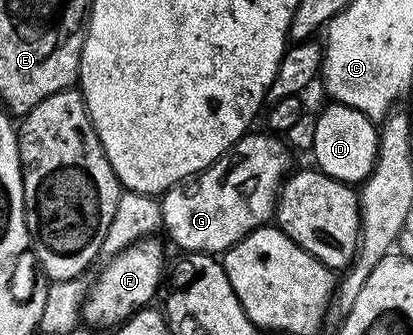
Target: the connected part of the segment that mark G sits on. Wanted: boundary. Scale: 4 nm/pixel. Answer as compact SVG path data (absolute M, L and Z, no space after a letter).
M267 131L255 132L248 132L228 153L218 157L209 168L198 174L194 182L195 190L192 193L190 184L180 183L162 194L162 228L167 229L172 243L180 245L180 250L188 253L222 255L241 239L245 239L245 235L249 235L261 225L268 224L274 218L275 202L279 200L279 189L292 168L290 167L291 157L287 154L286 147L279 142L282 140L278 136Z

